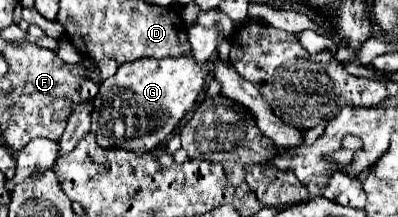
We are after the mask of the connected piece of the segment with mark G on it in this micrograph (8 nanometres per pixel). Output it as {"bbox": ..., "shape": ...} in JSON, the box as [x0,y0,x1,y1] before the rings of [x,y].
{"bbox":[91,57,207,155],"shape":[[[191,57],[137,59],[125,63],[113,77],[101,83],[99,95],[93,99],[91,133],[105,149],[129,149],[143,155],[163,145],[179,121],[199,103],[207,75],[207,65],[197,65]]]}

